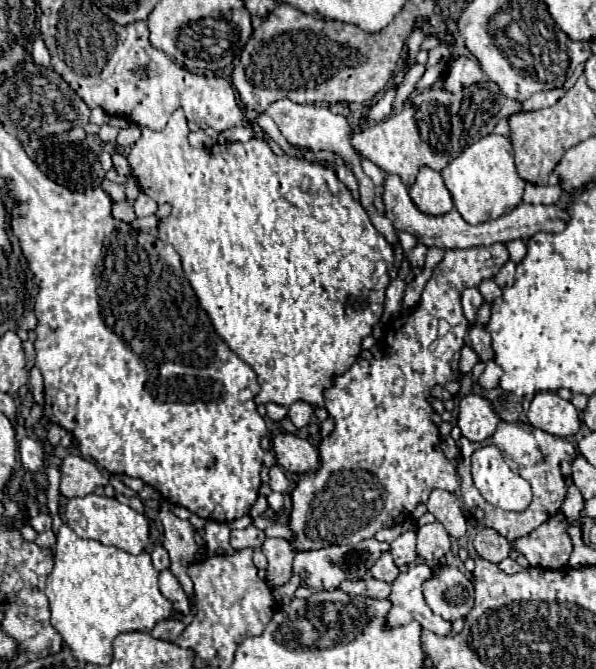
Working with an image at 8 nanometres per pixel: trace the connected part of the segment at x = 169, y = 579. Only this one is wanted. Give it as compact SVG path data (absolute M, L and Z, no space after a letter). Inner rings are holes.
M168 569L160 573L160 591L162 591L162 595L164 595L166 599L172 601L174 611L188 613L188 609L190 609L190 601L188 601L188 597L186 597L186 593L182 591L178 579L176 579Z

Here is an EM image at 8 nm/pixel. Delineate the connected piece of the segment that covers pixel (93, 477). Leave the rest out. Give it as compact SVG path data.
M68 455L60 471L62 471L60 493L68 499L88 495L96 487L106 486L109 483L108 475L106 477L92 461L80 455Z

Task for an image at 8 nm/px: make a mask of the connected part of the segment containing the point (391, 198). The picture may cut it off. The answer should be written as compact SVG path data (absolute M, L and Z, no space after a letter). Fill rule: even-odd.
M388 175L384 181L384 207L386 207L386 217L394 223L396 231L408 231L412 233L418 243L426 245L426 247L440 247L440 249L468 249L468 247L480 247L480 245L492 245L492 243L508 243L514 239L530 239L532 235L544 231L544 233L560 233L566 223L570 221L570 215L566 211L566 207L558 207L558 205L518 205L512 211L504 213L498 219L490 219L478 225L470 225L462 219L462 215L452 209L444 215L426 215L422 213L410 199L408 187L402 185L398 175Z

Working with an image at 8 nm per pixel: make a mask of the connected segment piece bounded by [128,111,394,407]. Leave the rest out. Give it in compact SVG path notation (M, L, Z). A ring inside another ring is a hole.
M174 111L168 125L162 131L152 131L148 127L140 129L142 135L140 139L132 145L128 161L132 165L132 173L140 183L140 189L156 199L156 203L170 203L172 213L168 219L162 219L158 227L158 237L164 243L170 243L178 255L182 257L184 273L194 287L194 293L198 295L198 301L202 309L210 315L214 329L218 335L228 343L228 347L242 359L246 361L258 375L260 383L260 393L256 395L256 403L278 403L290 407L294 401L306 401L312 407L322 407L324 405L324 389L330 387L334 375L342 375L360 355L362 351L362 339L372 333L372 327L380 321L382 309L384 309L384 299L386 299L386 287L390 283L388 275L382 275L374 279L374 271L389 271L394 265L394 249L392 245L374 229L370 223L364 207L360 205L358 199L352 197L350 189L338 181L336 171L330 167L324 167L316 161L306 161L306 159L296 159L290 155L274 155L266 139L250 139L246 143L226 143L224 145L214 145L210 149L194 149L190 147L188 134L190 130L186 125L186 117L182 111Z

